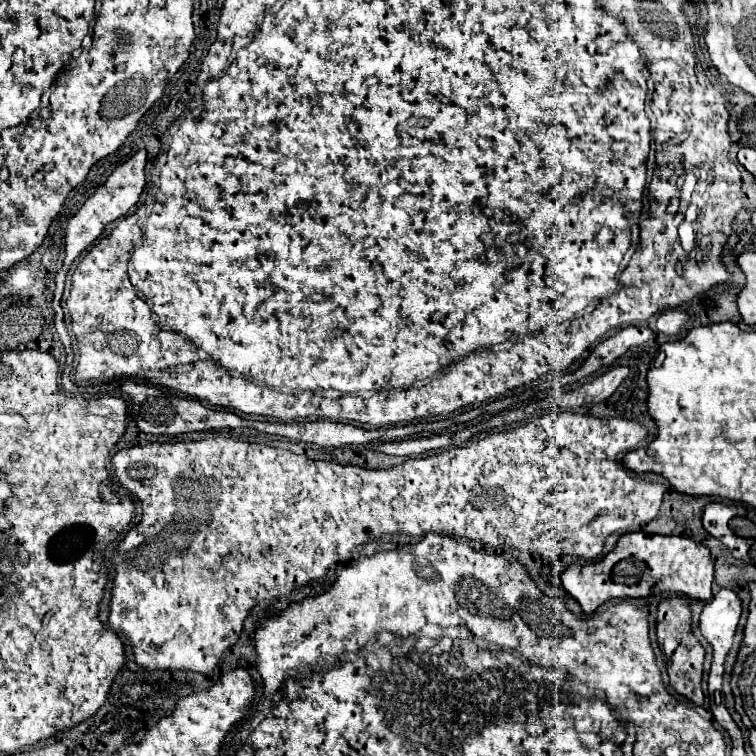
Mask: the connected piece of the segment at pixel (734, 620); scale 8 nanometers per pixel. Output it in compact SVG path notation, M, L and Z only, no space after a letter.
M722 588L718 594L714 594L714 598L704 606L700 614L702 636L714 648L710 680L722 680L724 656L732 646L732 638L734 638L734 630L738 626L740 614L742 614L740 598L730 588Z

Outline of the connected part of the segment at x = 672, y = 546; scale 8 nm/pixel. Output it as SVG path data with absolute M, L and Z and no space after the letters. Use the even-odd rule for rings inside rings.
M656 536L656 562L646 564L652 574L652 582L656 584L656 594L674 592L692 600L708 602L712 598L712 582L714 582L714 562L710 558L710 550L702 544L692 542L682 536Z

